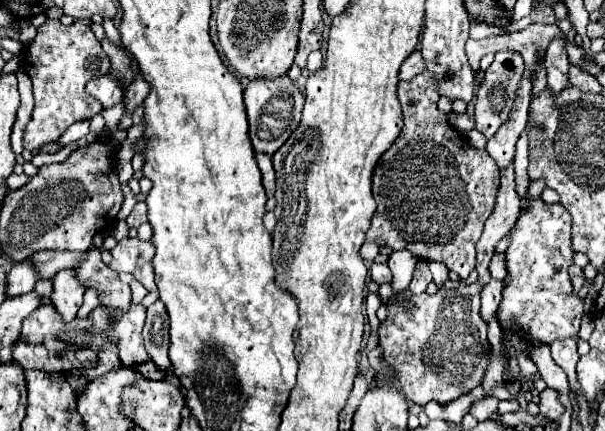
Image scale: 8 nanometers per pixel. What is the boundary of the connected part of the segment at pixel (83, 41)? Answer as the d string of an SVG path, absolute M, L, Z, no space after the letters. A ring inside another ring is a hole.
M47 19L37 29L33 43L21 51L21 67L31 77L35 95L35 109L23 133L25 149L33 151L45 143L53 143L69 125L91 119L101 111L101 103L85 93L85 85L93 77L105 75L111 65L89 23L75 21L73 25L65 27L61 21Z

